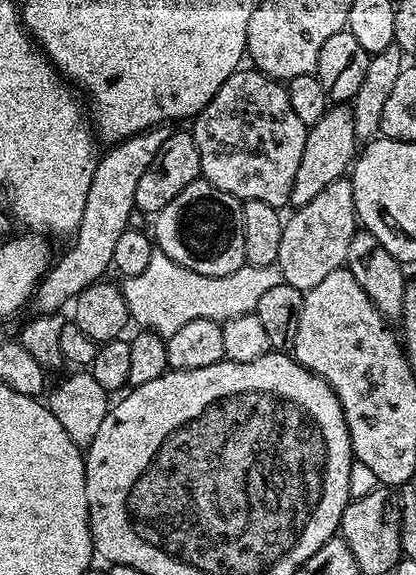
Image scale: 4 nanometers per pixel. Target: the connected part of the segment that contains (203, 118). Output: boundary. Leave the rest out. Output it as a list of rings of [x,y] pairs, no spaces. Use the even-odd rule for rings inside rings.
[[[239,69],[232,73],[232,77],[228,77],[228,81],[224,81],[224,85],[220,85],[220,89],[216,93],[216,97],[212,97],[212,101],[208,101],[208,105],[199,113],[193,116],[192,134],[196,141],[196,150],[200,153],[200,169],[202,170],[201,178],[208,180],[212,185],[216,185],[216,189],[224,189],[224,193],[232,193],[232,197],[243,201],[264,201],[264,205],[272,205],[273,207],[282,209],[289,204],[290,194],[292,193],[292,181],[296,181],[296,168],[300,166],[300,156],[304,153],[304,141],[308,128],[304,125],[304,121],[300,121],[300,117],[296,117],[296,113],[292,110],[292,101],[288,101],[288,93],[285,86],[277,79],[269,79],[267,75],[262,74],[257,69]]]

